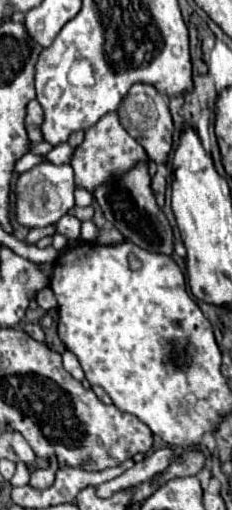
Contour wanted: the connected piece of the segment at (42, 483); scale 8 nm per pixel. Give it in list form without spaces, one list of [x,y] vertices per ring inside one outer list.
[[[51,465],[49,469],[39,469],[31,475],[31,481],[29,485],[35,487],[35,489],[47,489],[49,485],[53,485],[55,481],[55,465]]]

